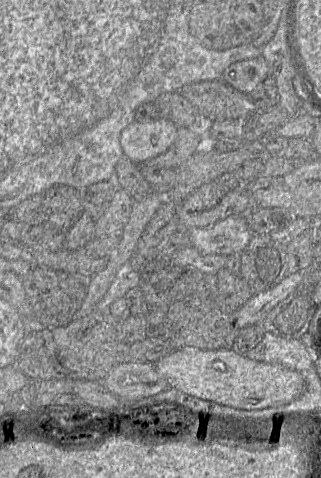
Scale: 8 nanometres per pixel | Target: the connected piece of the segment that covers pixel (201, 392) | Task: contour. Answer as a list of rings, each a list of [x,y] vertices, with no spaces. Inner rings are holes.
[[[174,349],[155,364],[168,382],[185,394],[239,409],[263,409],[289,403],[304,390],[302,375],[278,364],[252,360],[235,349]]]

